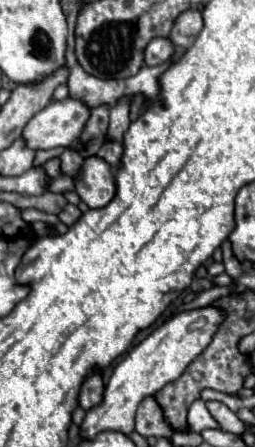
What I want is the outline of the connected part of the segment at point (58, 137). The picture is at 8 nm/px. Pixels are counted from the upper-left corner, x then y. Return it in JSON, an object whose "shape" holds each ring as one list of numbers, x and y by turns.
{"shape":[[64,99,46,105,38,111,22,131,28,149,70,147,82,133,90,109,78,99]]}

